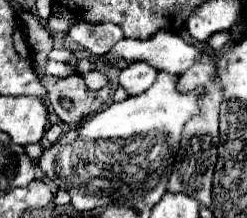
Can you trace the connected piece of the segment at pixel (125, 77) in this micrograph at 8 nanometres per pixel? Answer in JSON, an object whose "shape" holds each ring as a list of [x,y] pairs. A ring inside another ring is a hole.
{"shape":[[[133,63],[125,69],[121,69],[119,75],[119,85],[127,91],[127,95],[141,95],[143,91],[147,91],[155,79],[157,79],[159,71],[147,63]]]}

